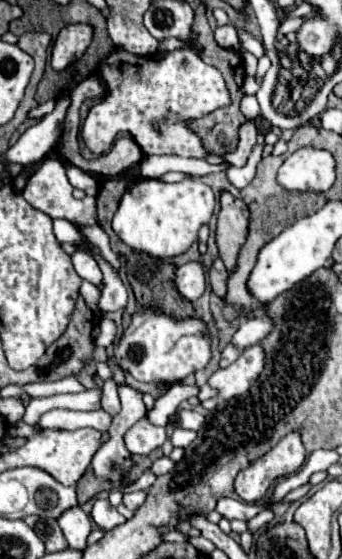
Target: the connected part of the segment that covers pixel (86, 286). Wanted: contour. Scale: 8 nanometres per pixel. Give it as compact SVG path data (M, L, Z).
M81 281L81 287L79 287L79 293L83 295L85 303L89 303L89 307L93 307L93 311L97 313L97 301L101 297L101 293L97 291L97 287L89 281Z

